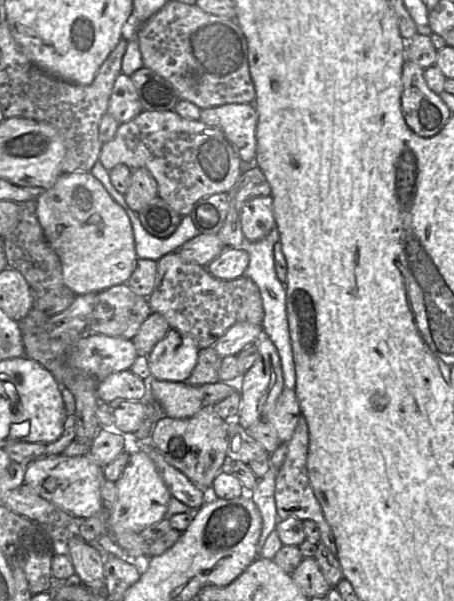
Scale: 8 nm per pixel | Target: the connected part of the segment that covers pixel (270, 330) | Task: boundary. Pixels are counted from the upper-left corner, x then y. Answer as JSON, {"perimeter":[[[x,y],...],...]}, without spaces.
{"perimeter":[[[274,228],[262,240],[245,242],[244,248],[249,255],[249,264],[244,275],[249,277],[260,291],[264,310],[264,320],[262,322],[263,335],[268,336],[278,351],[282,366],[284,388],[295,390],[296,372],[288,328],[286,288],[285,284],[281,283],[277,278],[274,265],[273,247],[278,241],[280,241],[279,232]]]}

